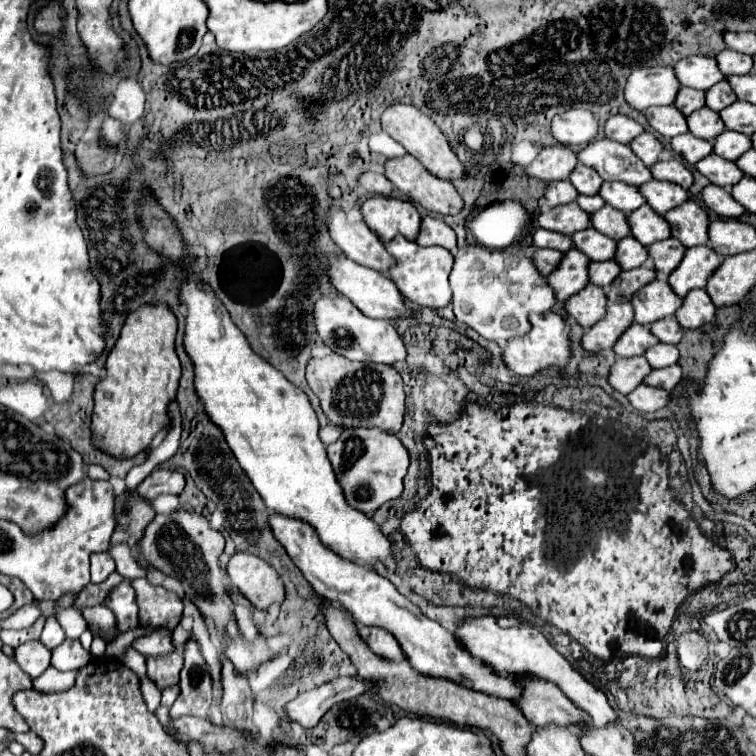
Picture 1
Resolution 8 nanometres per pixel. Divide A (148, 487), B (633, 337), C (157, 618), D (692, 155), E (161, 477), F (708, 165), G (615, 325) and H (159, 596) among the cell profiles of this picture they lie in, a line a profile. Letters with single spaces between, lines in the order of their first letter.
A E
B
C H
D
F
G

